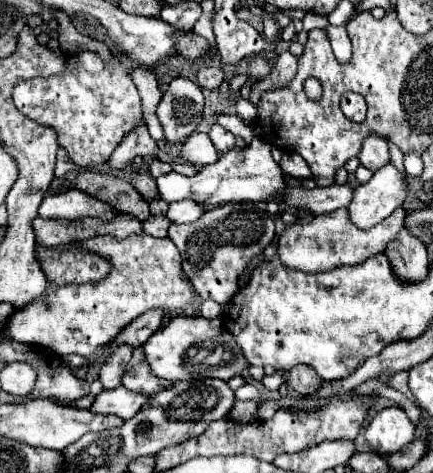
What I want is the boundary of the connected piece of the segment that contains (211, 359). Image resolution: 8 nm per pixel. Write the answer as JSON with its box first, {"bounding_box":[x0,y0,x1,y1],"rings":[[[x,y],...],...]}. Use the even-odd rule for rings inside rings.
{"bounding_box":[146,316,248,382],"rings":[[[174,316],[166,326],[156,330],[146,342],[146,362],[158,378],[172,382],[190,380],[196,376],[210,376],[228,382],[232,376],[242,374],[248,368],[248,360],[242,352],[236,352],[238,344],[234,336],[222,326],[220,318],[206,320],[202,316]]]}

